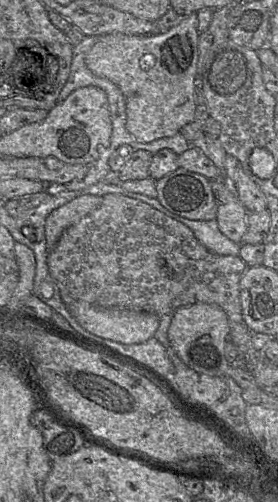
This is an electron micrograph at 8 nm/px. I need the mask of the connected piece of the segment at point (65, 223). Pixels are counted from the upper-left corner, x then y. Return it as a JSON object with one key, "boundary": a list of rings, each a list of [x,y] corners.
{"boundary":[[[81,195],[65,205],[53,210],[45,221],[45,237],[48,253],[51,251],[63,232],[79,222],[83,217],[100,206],[103,197]]]}

